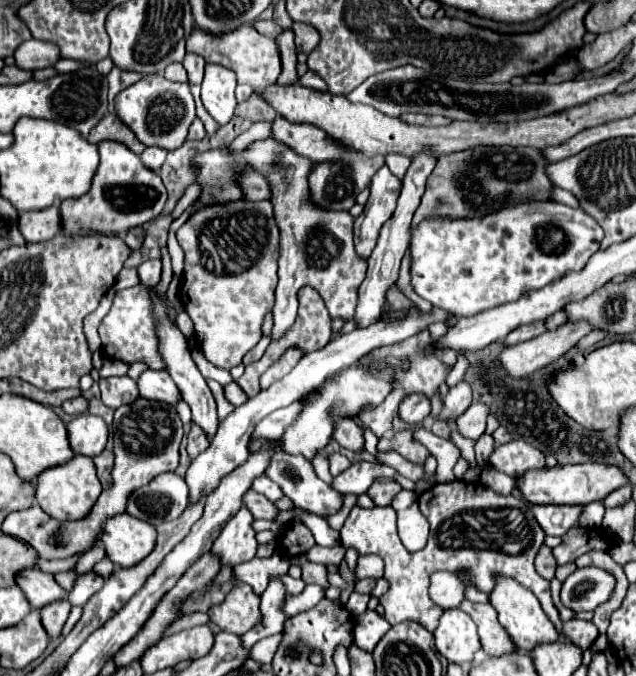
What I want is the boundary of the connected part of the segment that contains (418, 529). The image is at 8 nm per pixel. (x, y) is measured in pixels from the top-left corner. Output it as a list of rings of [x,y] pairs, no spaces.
[[[400,491],[392,507],[398,515],[398,535],[408,551],[420,551],[428,541],[428,521],[418,509],[418,495],[412,491]]]

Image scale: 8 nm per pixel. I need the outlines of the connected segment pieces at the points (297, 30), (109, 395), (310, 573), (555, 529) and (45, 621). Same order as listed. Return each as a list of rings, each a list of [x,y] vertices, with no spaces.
[[[294,23],[292,31],[294,31],[294,37],[296,37],[296,49],[298,51],[310,53],[310,51],[314,51],[318,47],[320,35],[318,35],[318,31],[312,25],[308,25],[308,23]]]
[[[130,377],[100,379],[100,391],[102,391],[102,403],[110,409],[118,409],[126,403],[134,403],[134,399],[140,397],[136,381],[132,381]]]
[[[298,555],[298,557],[290,557],[292,565],[298,565],[302,569],[302,581],[304,583],[318,583],[322,587],[328,587],[326,581],[326,567],[324,565],[316,565],[312,561],[306,559],[306,555]]]
[[[534,505],[532,513],[546,535],[566,535],[578,525],[582,505]]]
[[[64,599],[60,603],[50,603],[46,607],[42,607],[42,625],[46,629],[46,633],[56,639],[68,619],[68,613],[70,613],[70,603]]]

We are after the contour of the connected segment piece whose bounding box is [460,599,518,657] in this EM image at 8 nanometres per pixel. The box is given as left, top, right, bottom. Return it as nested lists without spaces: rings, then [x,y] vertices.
[[[464,599],[460,609],[466,611],[472,617],[472,621],[476,623],[478,635],[482,641],[482,649],[486,655],[500,657],[500,655],[518,651],[518,647],[514,647],[514,641],[510,641],[510,635],[506,633],[506,629],[498,623],[494,607],[490,607],[488,603],[484,605],[484,603],[472,603],[472,601]]]

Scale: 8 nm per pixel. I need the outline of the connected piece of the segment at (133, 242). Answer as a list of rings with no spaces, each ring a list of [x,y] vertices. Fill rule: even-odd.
[[[134,227],[124,235],[124,241],[130,249],[138,249],[144,243],[144,229],[142,227]]]

